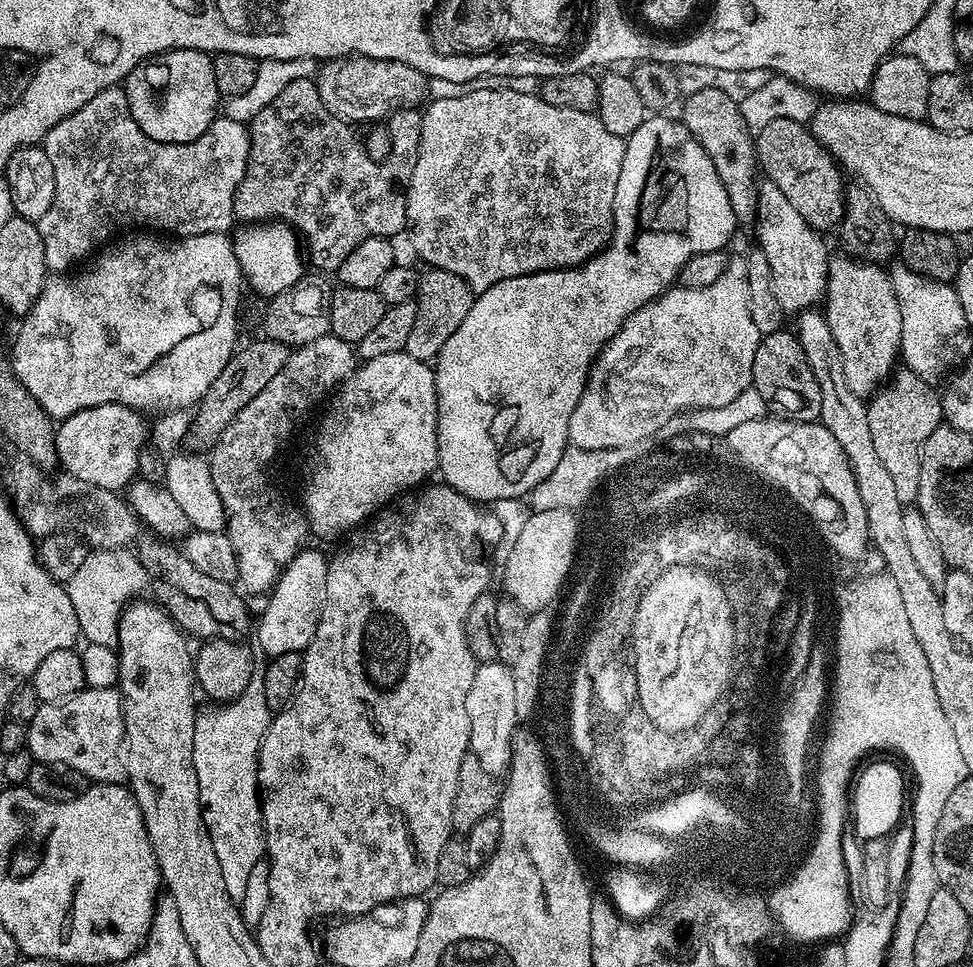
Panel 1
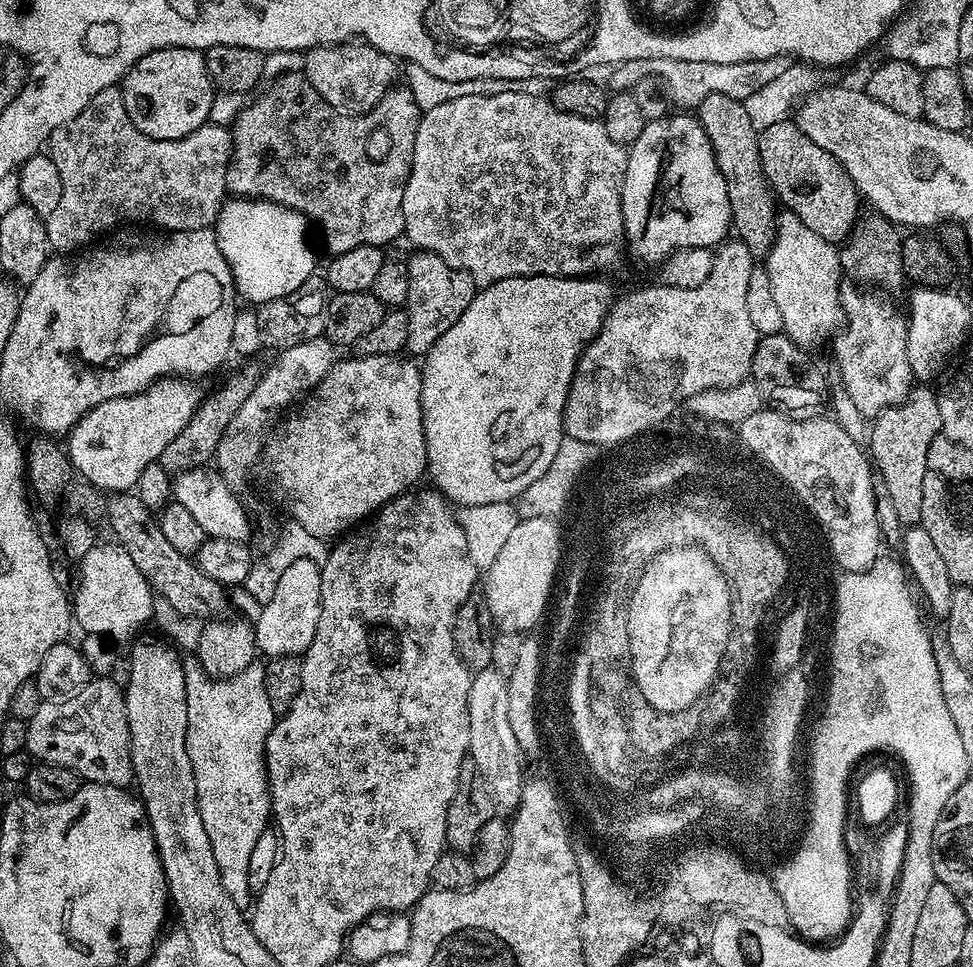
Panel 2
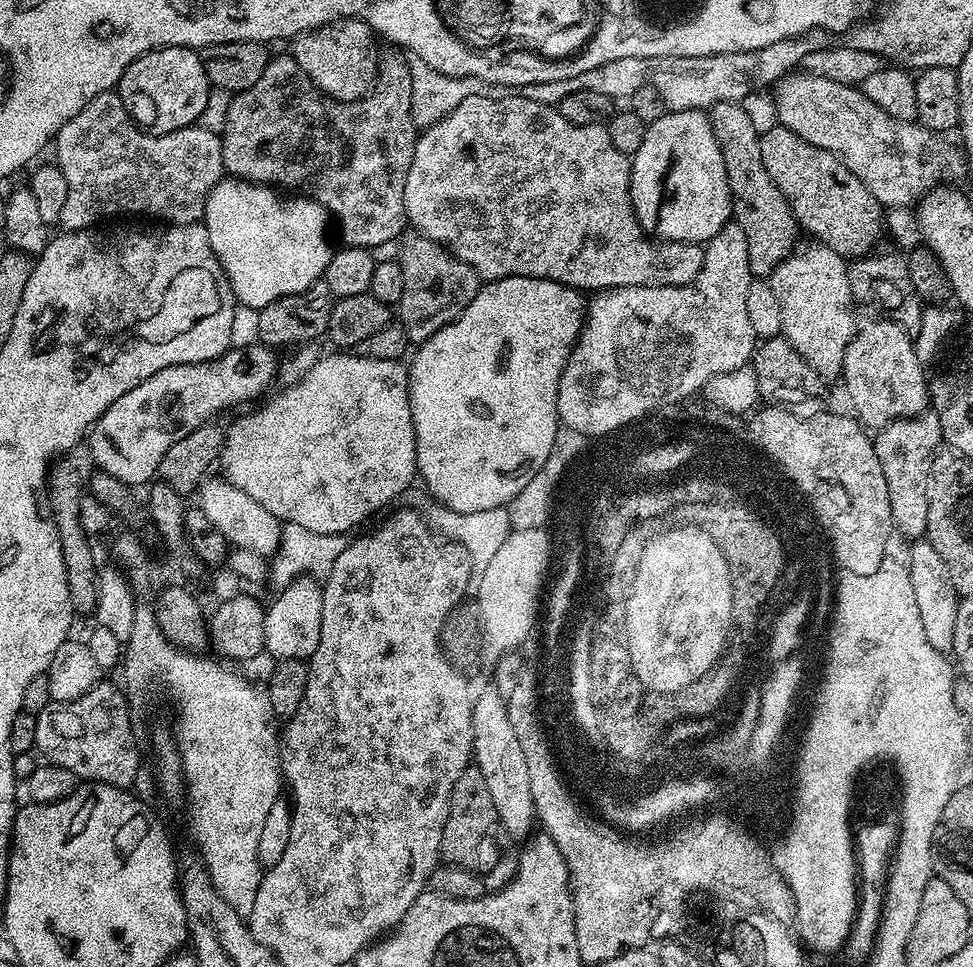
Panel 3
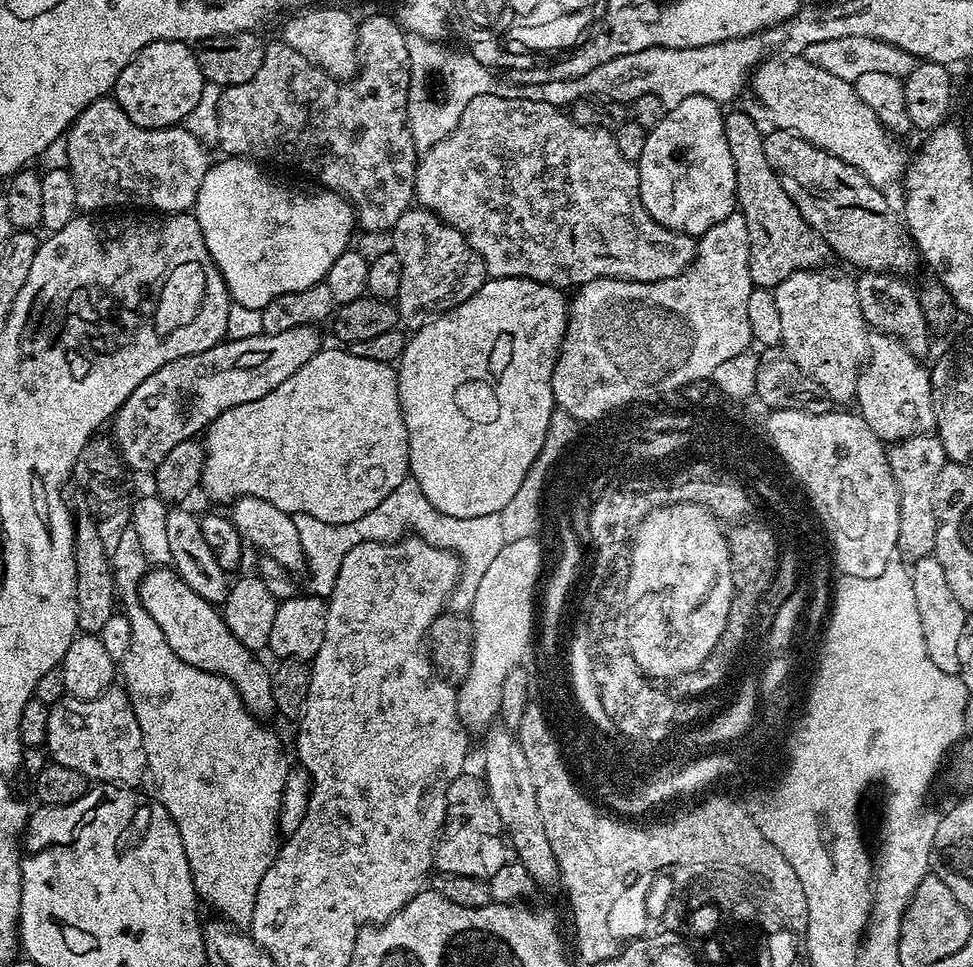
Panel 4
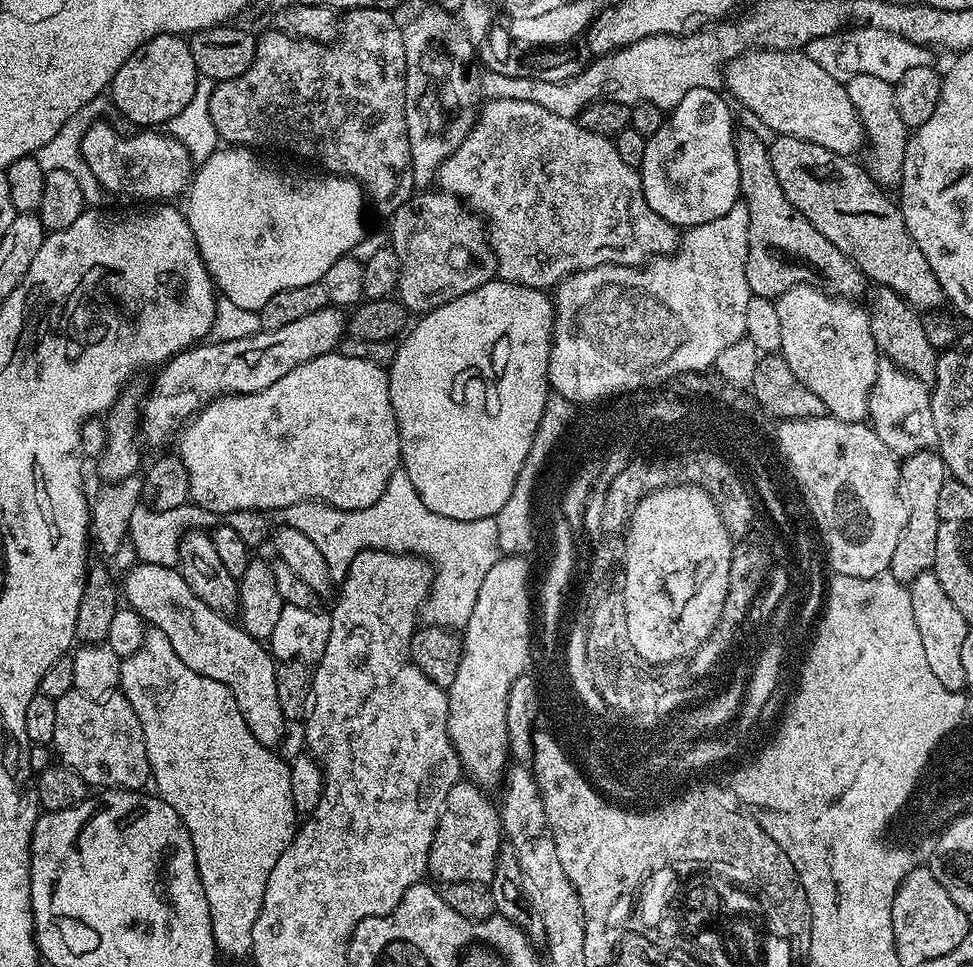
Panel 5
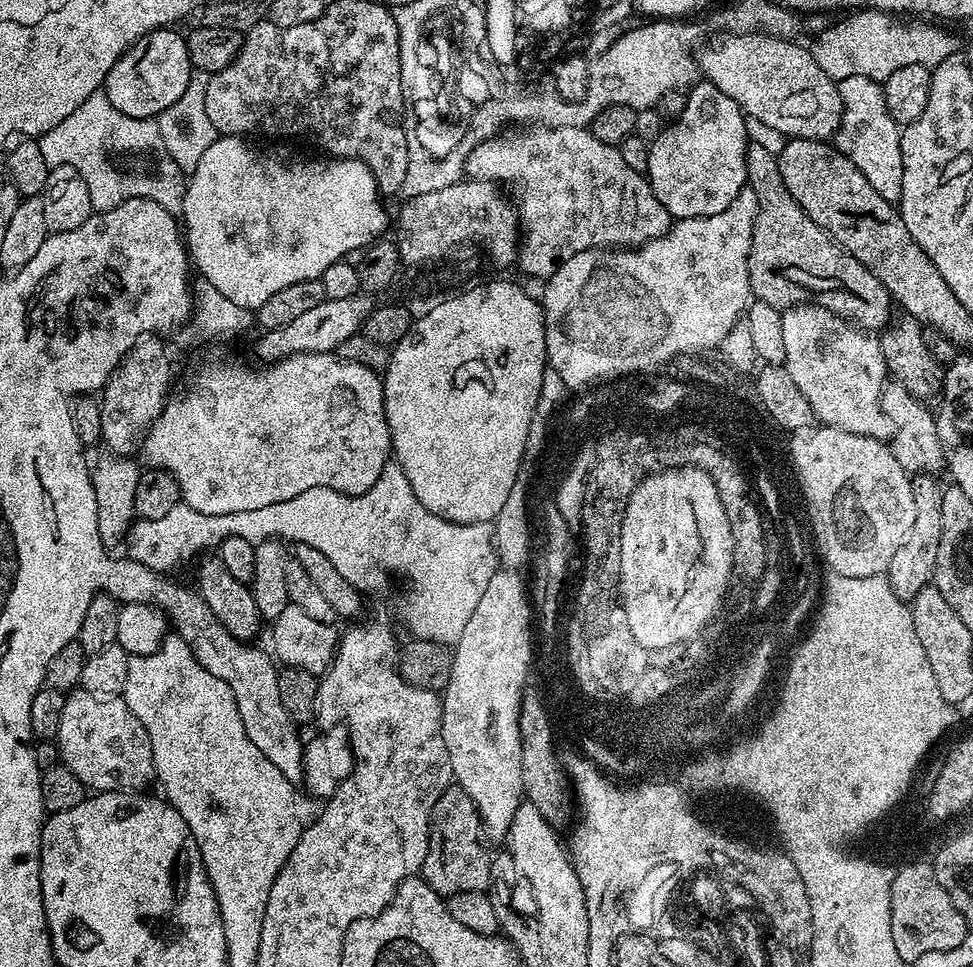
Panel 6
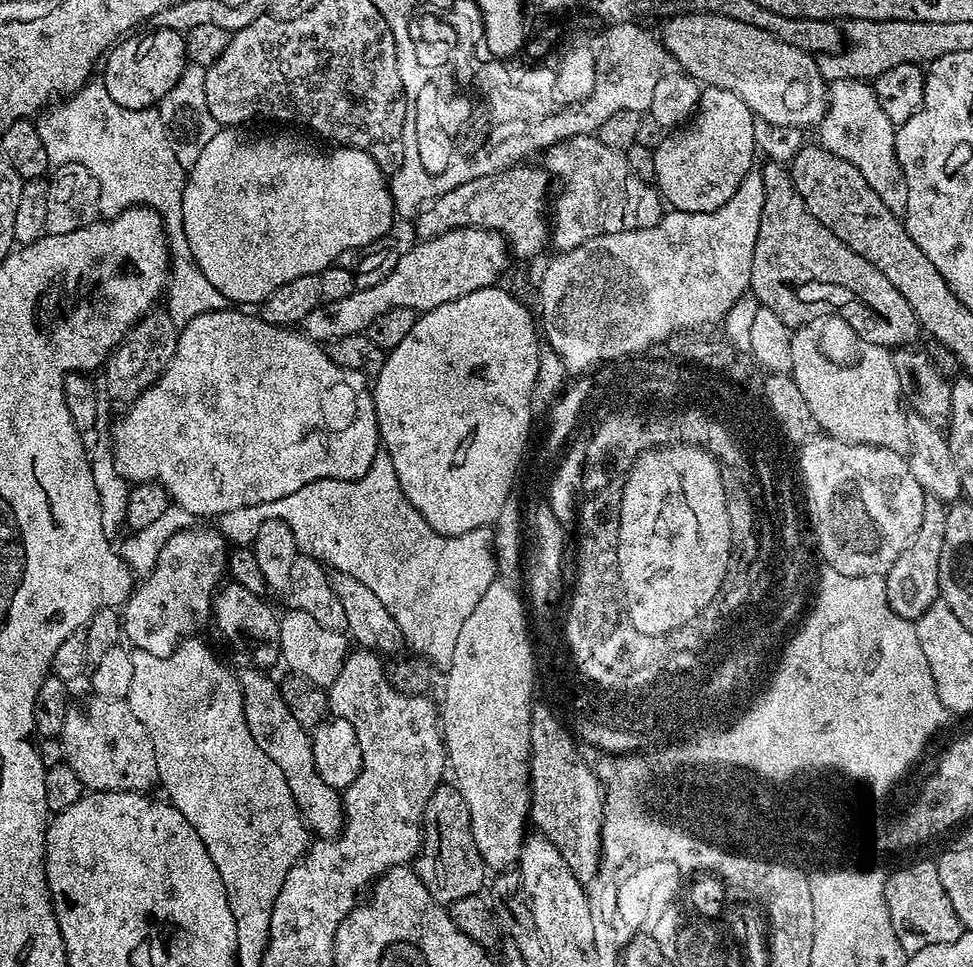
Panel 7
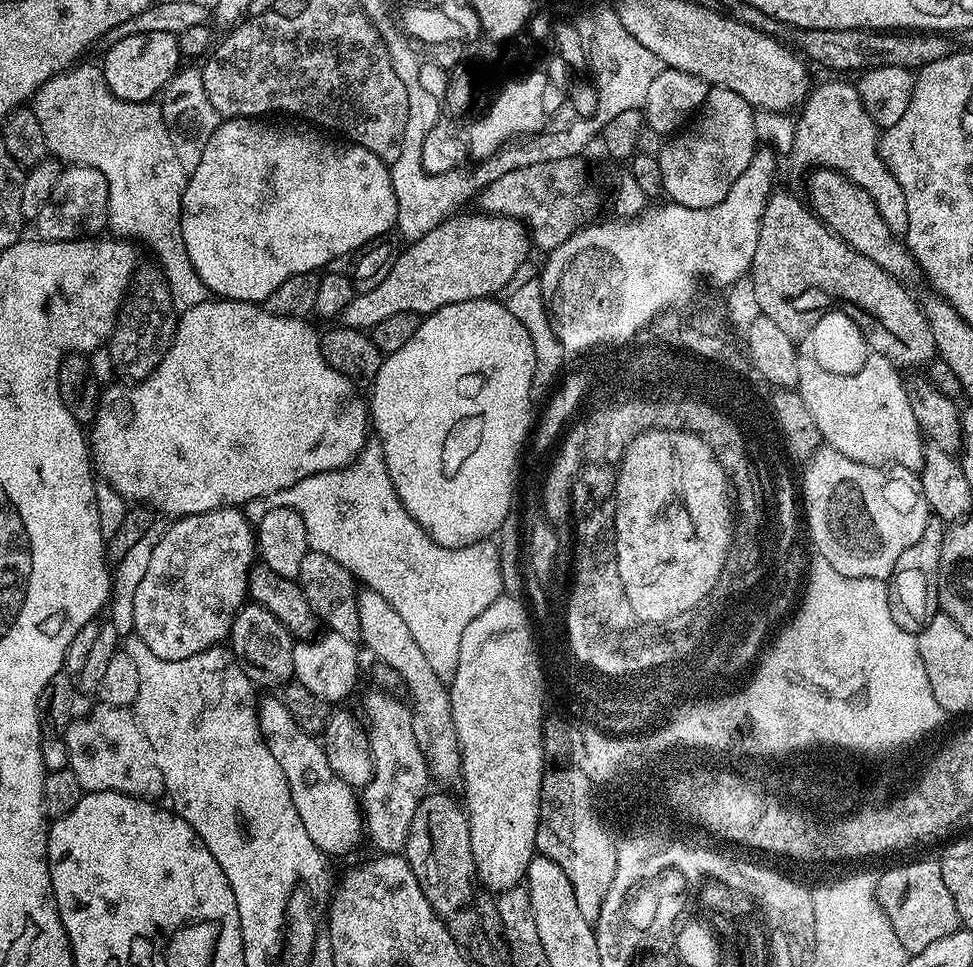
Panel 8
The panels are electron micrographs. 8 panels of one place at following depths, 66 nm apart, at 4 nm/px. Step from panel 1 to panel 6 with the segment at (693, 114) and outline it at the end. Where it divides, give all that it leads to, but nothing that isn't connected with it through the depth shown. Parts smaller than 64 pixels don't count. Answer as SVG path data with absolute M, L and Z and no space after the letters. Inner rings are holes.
M749 143L746 150L746 184L754 190L758 200L758 214L754 218L754 234L748 255L748 286L751 295L778 309L793 304L821 304L835 316L869 333L876 334L893 323L892 295L854 258L837 244L794 202L782 174L778 170L778 156L764 144Z

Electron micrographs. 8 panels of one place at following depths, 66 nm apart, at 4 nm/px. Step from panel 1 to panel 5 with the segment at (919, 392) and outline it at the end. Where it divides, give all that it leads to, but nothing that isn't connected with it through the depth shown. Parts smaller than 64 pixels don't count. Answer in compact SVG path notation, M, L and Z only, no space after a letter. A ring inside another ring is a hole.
M939 451L915 452L912 456L903 457L899 461L900 466L900 493L904 495L904 501L908 507L906 526L902 530L902 538L898 538L898 547L894 549L894 558L890 558L888 571L899 584L911 585L918 574L929 571L936 562L936 547L938 546L938 490L942 490L946 479L944 459Z

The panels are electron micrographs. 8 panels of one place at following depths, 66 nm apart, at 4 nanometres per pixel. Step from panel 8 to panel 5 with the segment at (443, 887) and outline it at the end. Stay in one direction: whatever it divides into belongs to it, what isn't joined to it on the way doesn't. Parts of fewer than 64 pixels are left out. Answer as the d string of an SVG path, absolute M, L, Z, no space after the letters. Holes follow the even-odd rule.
M457 782L446 794L446 802L442 802L442 810L438 818L436 833L428 855L428 872L440 879L441 885L450 882L478 882L491 885L496 869L496 857L502 847L502 825L497 807L488 801L489 793L475 782Z

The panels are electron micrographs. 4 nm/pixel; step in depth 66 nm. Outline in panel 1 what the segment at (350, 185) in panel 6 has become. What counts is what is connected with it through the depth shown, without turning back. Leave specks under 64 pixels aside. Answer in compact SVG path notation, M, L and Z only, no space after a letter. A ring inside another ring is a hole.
M261 222L239 230L240 233L232 236L232 245L240 263L240 275L247 287L249 284L258 295L271 298L282 294L282 290L290 290L290 286L294 286L294 282L305 275L306 260L302 255L302 244L289 225L283 222Z

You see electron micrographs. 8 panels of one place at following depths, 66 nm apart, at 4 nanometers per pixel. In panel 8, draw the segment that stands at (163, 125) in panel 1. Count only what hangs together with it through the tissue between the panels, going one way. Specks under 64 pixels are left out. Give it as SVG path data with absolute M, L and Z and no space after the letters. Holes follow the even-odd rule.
M134 34L130 38L122 38L118 42L108 44L106 50L108 53L102 61L102 69L105 74L106 84L120 100L143 104L159 97L164 88L176 75L182 64L180 47L174 34Z

